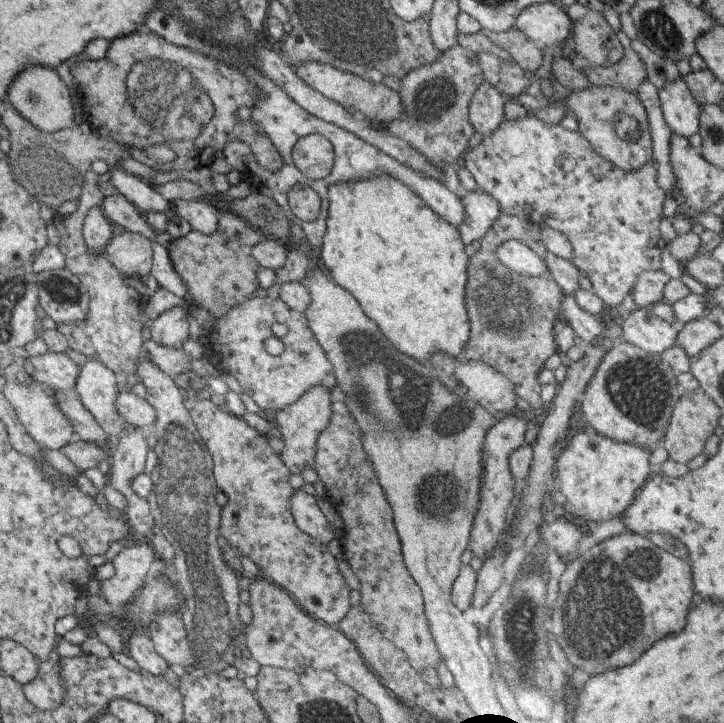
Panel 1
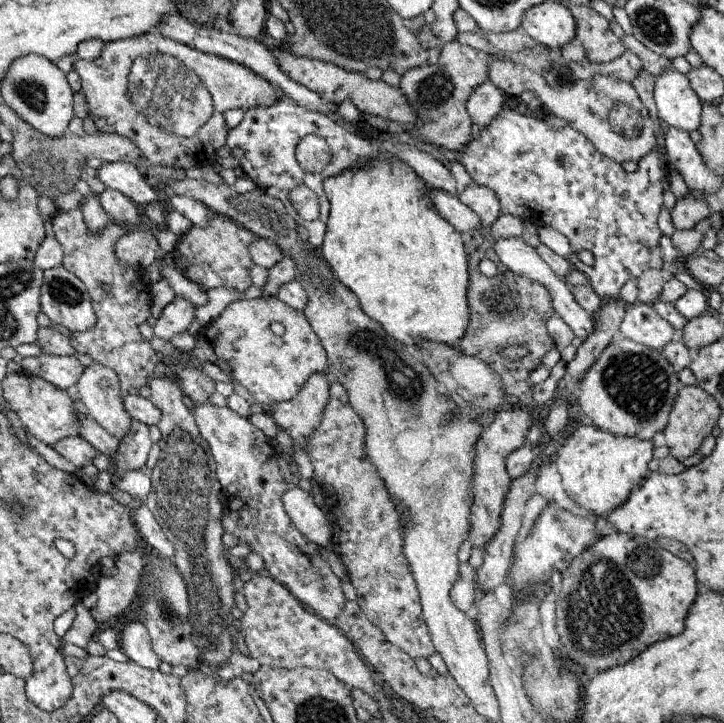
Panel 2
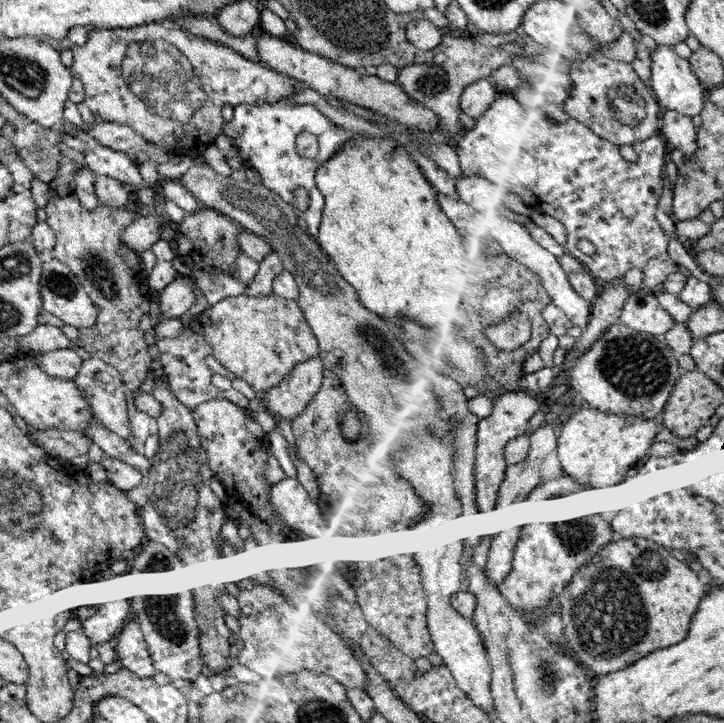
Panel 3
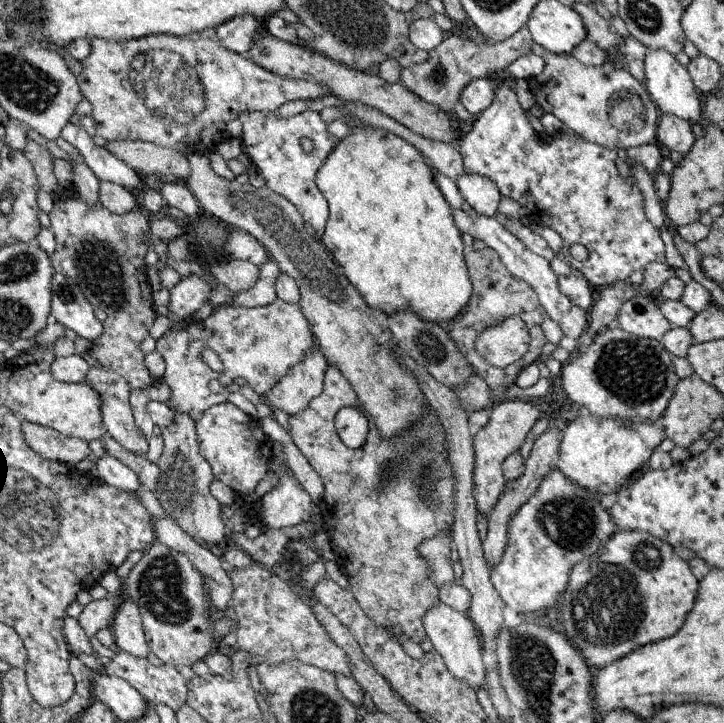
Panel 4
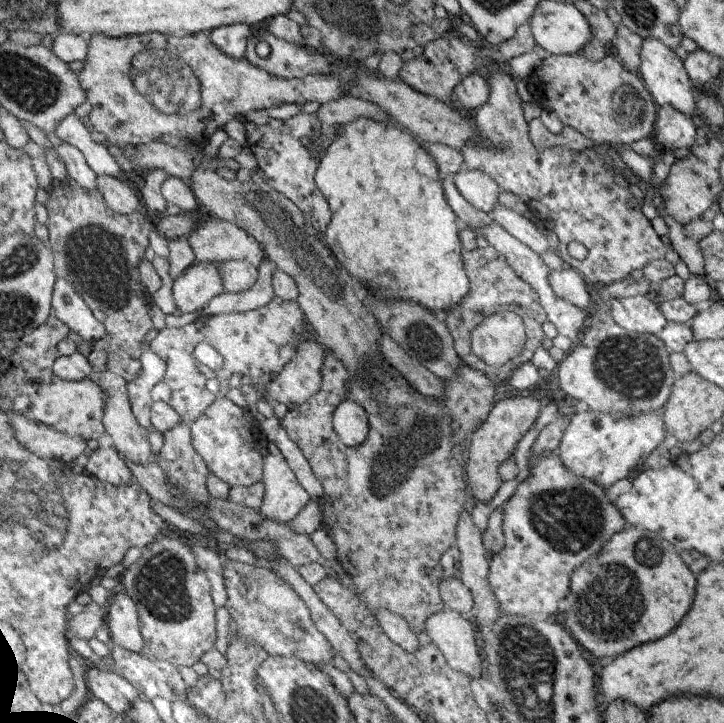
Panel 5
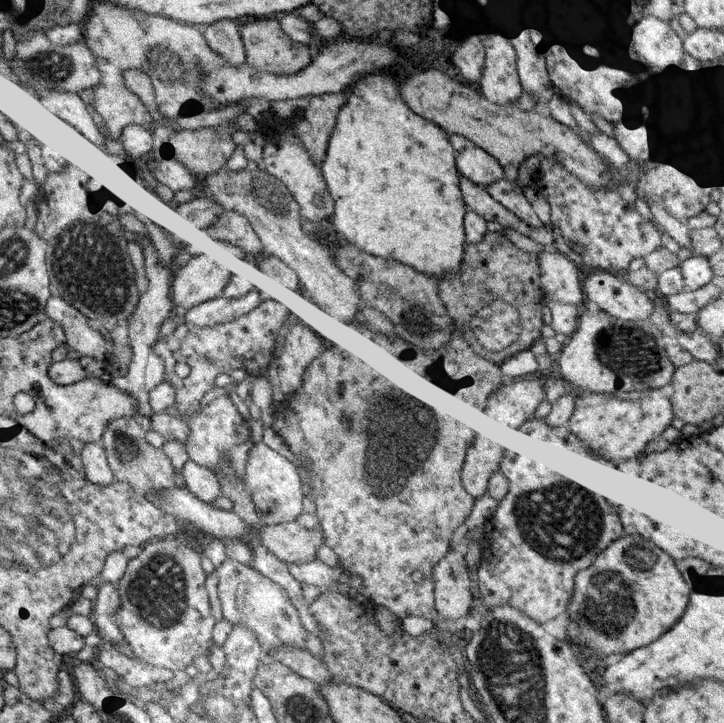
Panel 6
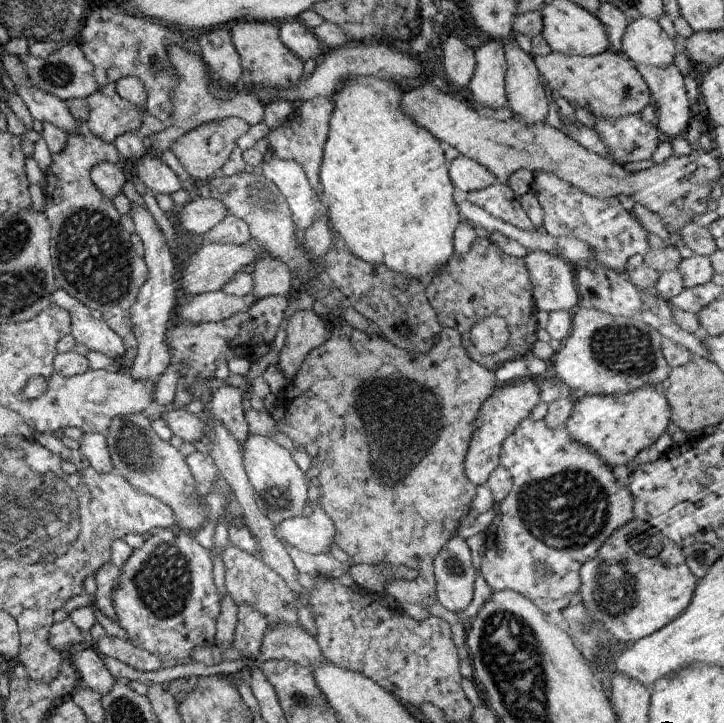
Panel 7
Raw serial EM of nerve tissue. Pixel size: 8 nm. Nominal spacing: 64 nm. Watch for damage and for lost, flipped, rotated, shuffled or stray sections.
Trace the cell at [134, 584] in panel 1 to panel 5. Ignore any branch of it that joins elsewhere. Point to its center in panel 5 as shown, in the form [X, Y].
[83, 626]

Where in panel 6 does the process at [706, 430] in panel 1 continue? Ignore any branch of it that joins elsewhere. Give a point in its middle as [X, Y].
[702, 390]

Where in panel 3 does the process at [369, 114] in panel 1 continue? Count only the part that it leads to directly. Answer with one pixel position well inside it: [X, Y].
[326, 78]

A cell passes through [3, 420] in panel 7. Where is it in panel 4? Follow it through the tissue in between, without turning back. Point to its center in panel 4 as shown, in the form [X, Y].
[47, 443]

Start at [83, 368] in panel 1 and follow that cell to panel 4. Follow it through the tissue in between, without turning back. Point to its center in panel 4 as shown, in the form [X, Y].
[114, 394]

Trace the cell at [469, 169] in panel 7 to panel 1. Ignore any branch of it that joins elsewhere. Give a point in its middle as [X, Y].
[482, 212]

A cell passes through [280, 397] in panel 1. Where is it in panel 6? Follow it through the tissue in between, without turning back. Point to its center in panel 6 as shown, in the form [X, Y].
[247, 343]

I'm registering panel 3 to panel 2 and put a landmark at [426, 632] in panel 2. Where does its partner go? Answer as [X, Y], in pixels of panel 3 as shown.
[431, 638]

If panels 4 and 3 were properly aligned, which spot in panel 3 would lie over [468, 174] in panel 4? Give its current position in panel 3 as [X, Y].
[464, 171]

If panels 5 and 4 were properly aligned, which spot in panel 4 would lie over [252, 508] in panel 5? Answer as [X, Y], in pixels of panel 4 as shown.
[252, 508]

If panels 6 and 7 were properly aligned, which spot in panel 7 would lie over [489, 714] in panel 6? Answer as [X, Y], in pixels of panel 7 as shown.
[494, 706]

